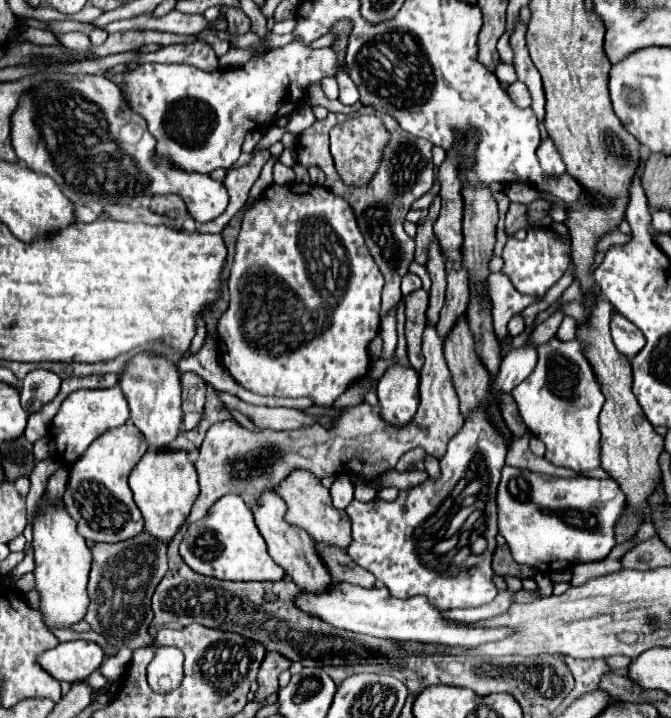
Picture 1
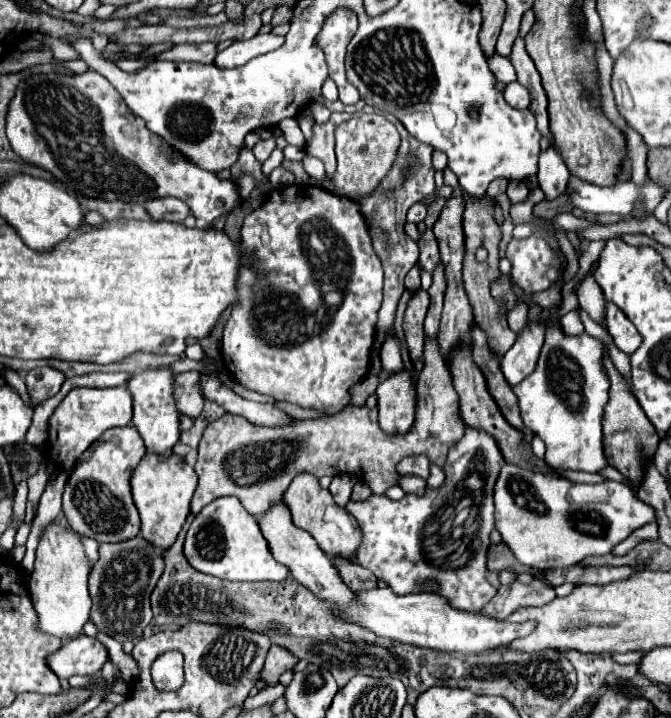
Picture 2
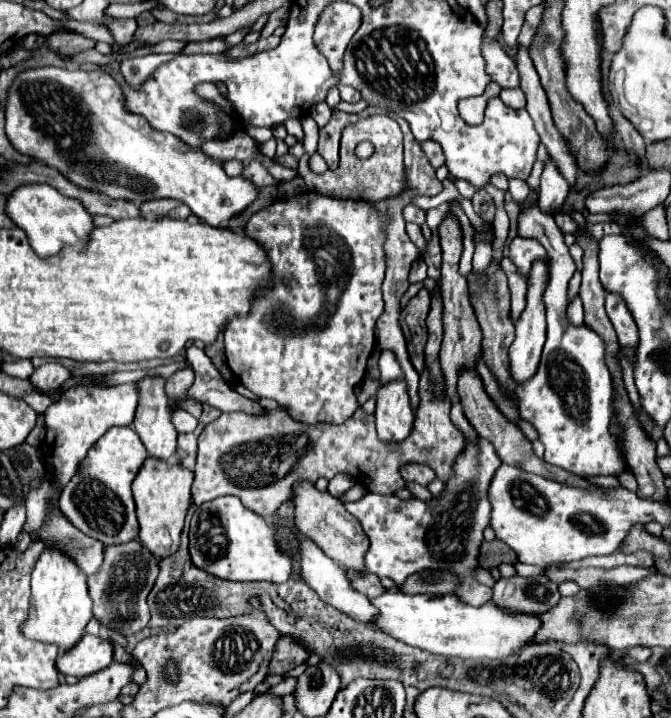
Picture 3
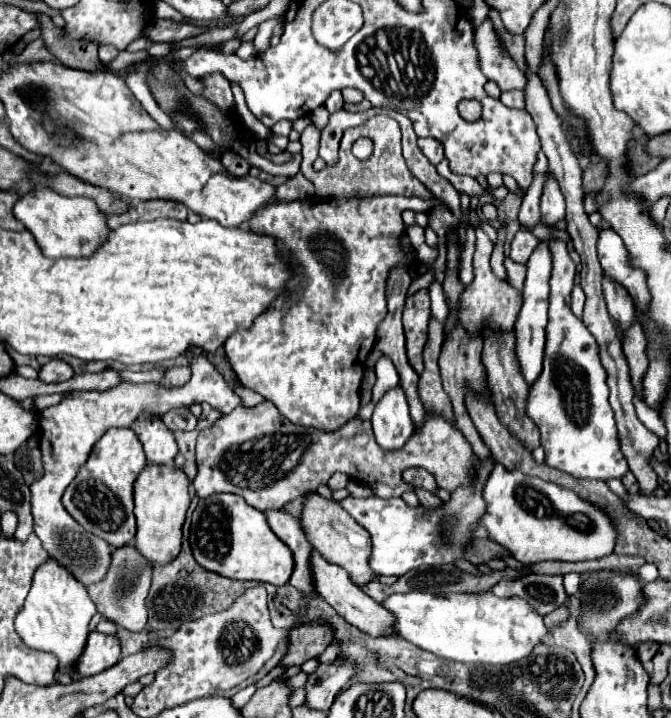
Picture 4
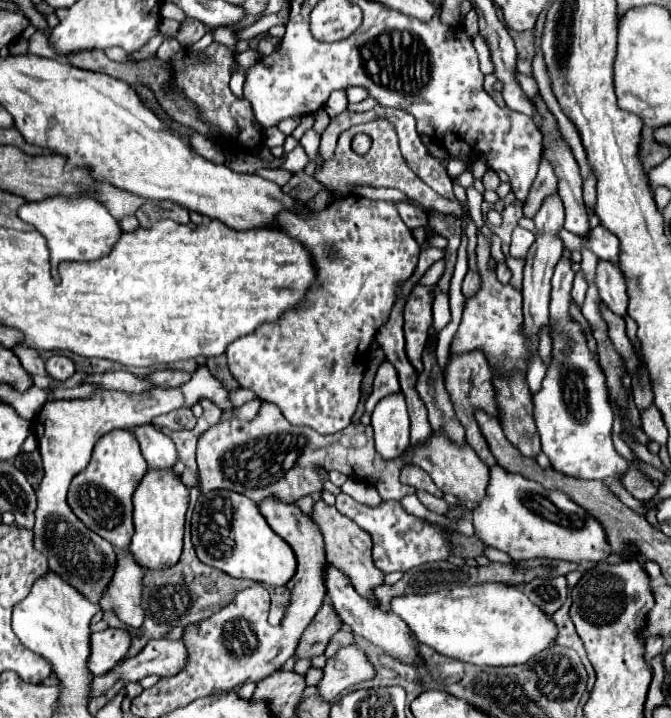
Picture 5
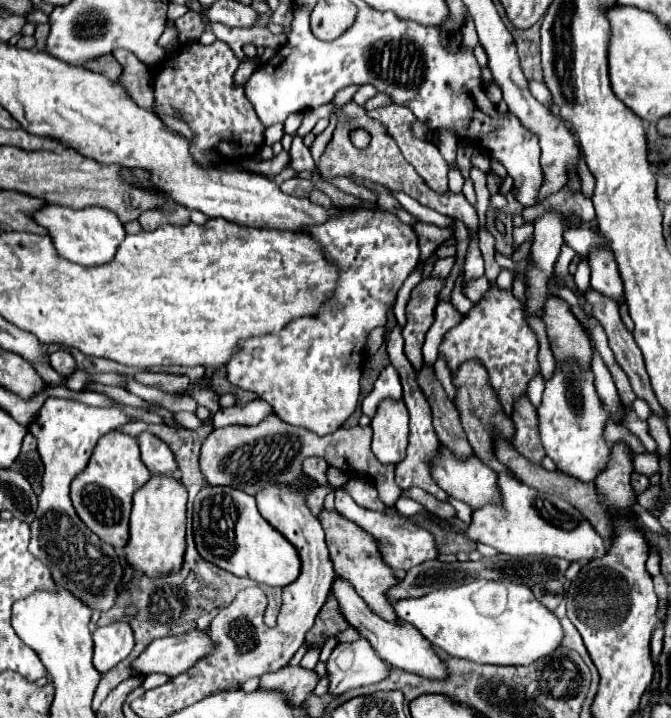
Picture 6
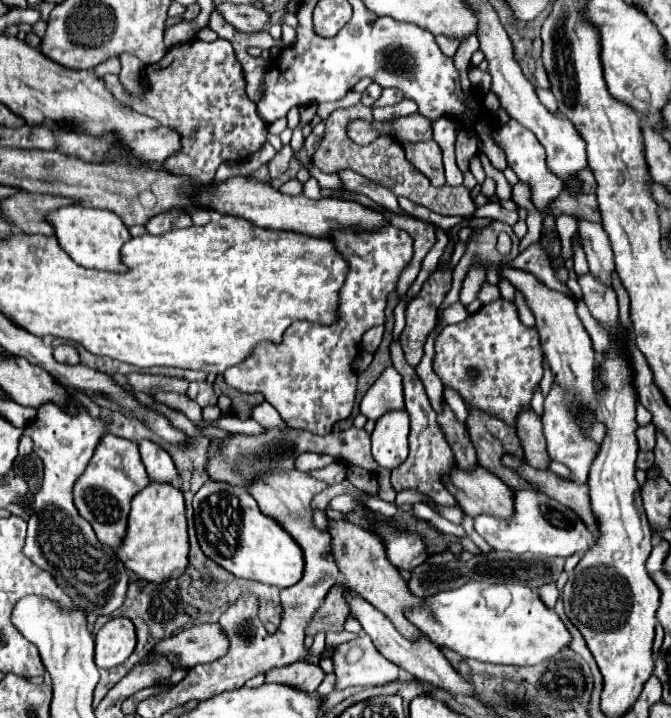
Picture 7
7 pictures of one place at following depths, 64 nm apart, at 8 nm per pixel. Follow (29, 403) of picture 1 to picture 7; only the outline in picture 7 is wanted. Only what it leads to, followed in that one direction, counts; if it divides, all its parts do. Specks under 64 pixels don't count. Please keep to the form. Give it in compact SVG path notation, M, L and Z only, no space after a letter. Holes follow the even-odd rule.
M62 344L62 346L58 346L56 350L54 350L54 358L58 360L58 362L62 362L62 364L78 364L78 352L76 352L76 348L74 346L70 346L70 344Z

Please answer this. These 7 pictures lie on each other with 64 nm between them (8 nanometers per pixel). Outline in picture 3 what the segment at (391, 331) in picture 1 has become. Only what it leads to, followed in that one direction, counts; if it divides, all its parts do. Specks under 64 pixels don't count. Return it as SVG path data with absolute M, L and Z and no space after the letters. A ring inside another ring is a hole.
M386 350L380 354L380 384L388 384L392 380L398 380L402 378L402 370L400 370L400 364L396 362L396 356L392 354L392 350Z

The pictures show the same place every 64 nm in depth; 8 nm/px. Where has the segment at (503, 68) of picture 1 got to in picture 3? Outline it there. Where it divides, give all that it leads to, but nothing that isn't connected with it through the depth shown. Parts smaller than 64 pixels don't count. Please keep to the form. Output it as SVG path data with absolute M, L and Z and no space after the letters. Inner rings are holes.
M482 40L482 54L486 58L486 72L494 82L502 88L516 88L518 86L518 70L512 58L500 48L498 40Z

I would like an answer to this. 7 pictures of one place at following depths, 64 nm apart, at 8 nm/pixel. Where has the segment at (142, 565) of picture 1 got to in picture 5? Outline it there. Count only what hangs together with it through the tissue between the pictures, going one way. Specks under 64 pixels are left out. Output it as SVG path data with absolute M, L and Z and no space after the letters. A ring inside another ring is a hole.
M130 552L118 554L116 574L112 576L112 586L108 586L108 594L104 594L104 602L100 608L104 612L114 612L122 624L130 628L140 628L144 622L142 602L144 588L144 570L132 558Z

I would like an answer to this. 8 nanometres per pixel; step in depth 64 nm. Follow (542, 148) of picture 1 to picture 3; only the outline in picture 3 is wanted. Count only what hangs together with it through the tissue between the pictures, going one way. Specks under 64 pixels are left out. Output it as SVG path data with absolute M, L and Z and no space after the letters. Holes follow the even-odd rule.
M548 158L542 172L542 184L540 184L540 202L538 206L544 212L556 212L568 194L568 182L564 176L560 176L560 170L556 170L556 164Z

